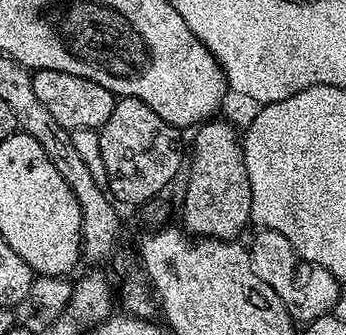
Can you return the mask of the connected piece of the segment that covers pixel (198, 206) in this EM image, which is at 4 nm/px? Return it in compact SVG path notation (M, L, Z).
M222 118L206 120L192 133L193 161L188 161L189 181L185 184L185 197L181 200L181 220L184 231L194 238L236 241L237 236L251 224L251 178L247 178L247 162L242 137Z

